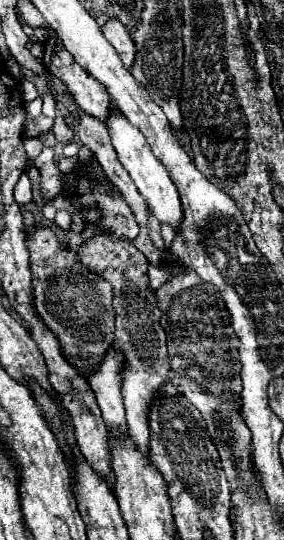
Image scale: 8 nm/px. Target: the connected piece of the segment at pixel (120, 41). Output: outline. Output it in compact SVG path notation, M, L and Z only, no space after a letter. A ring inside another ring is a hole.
M109 19L105 25L103 25L103 33L107 37L107 41L115 47L115 51L119 53L123 65L129 69L133 65L133 59L135 59L135 45L129 37L129 31L125 29L125 25L119 21L119 19Z

